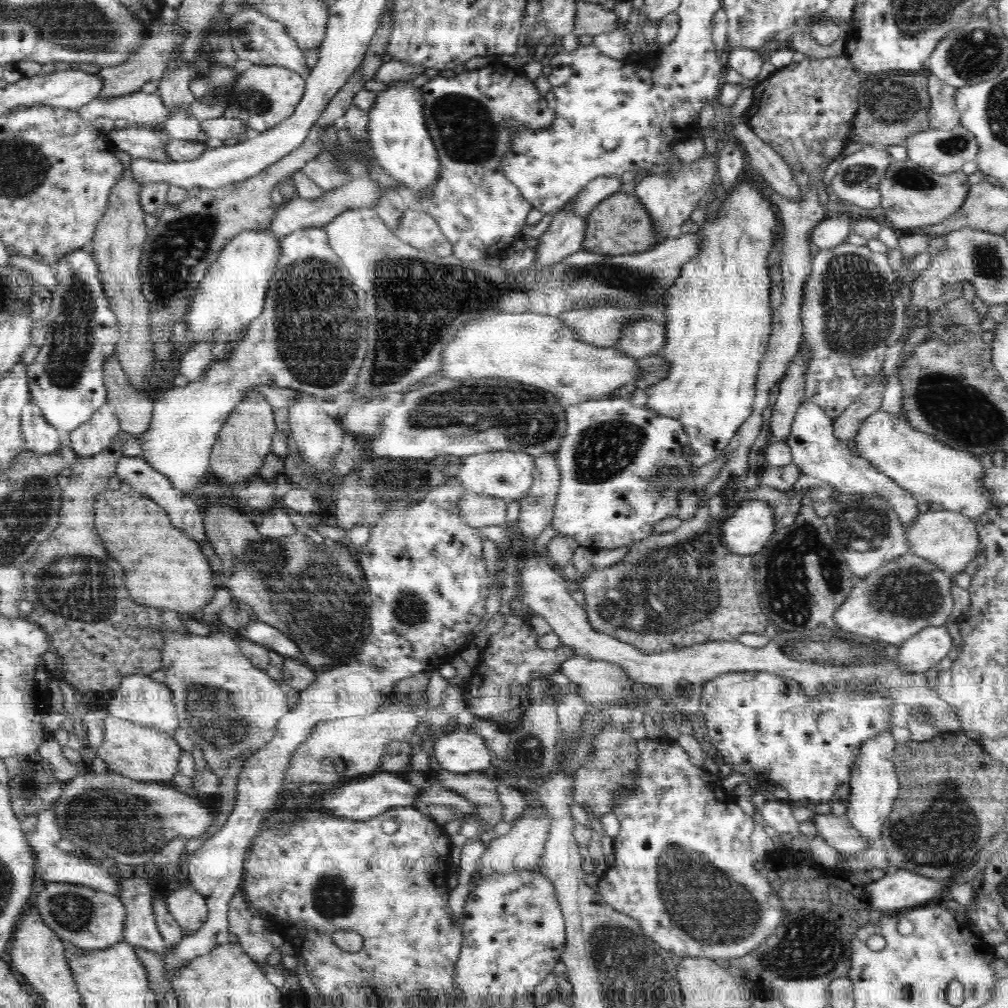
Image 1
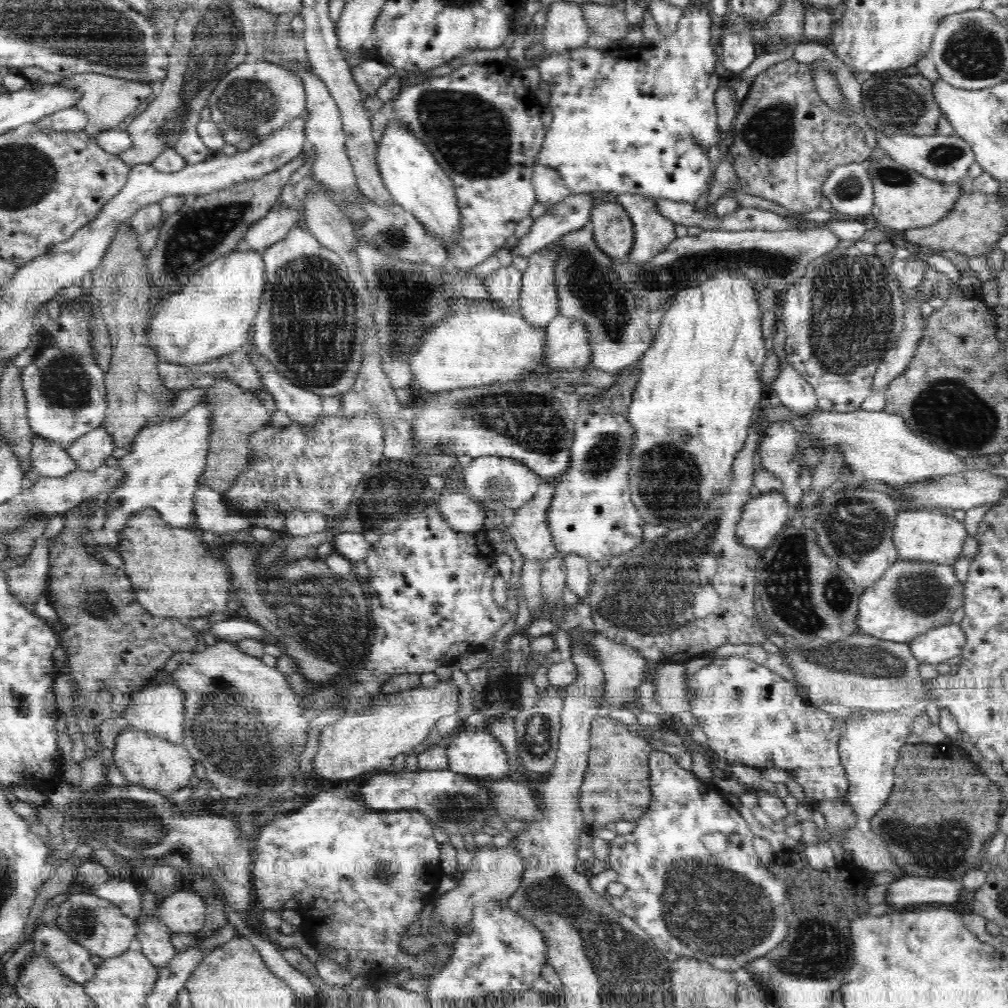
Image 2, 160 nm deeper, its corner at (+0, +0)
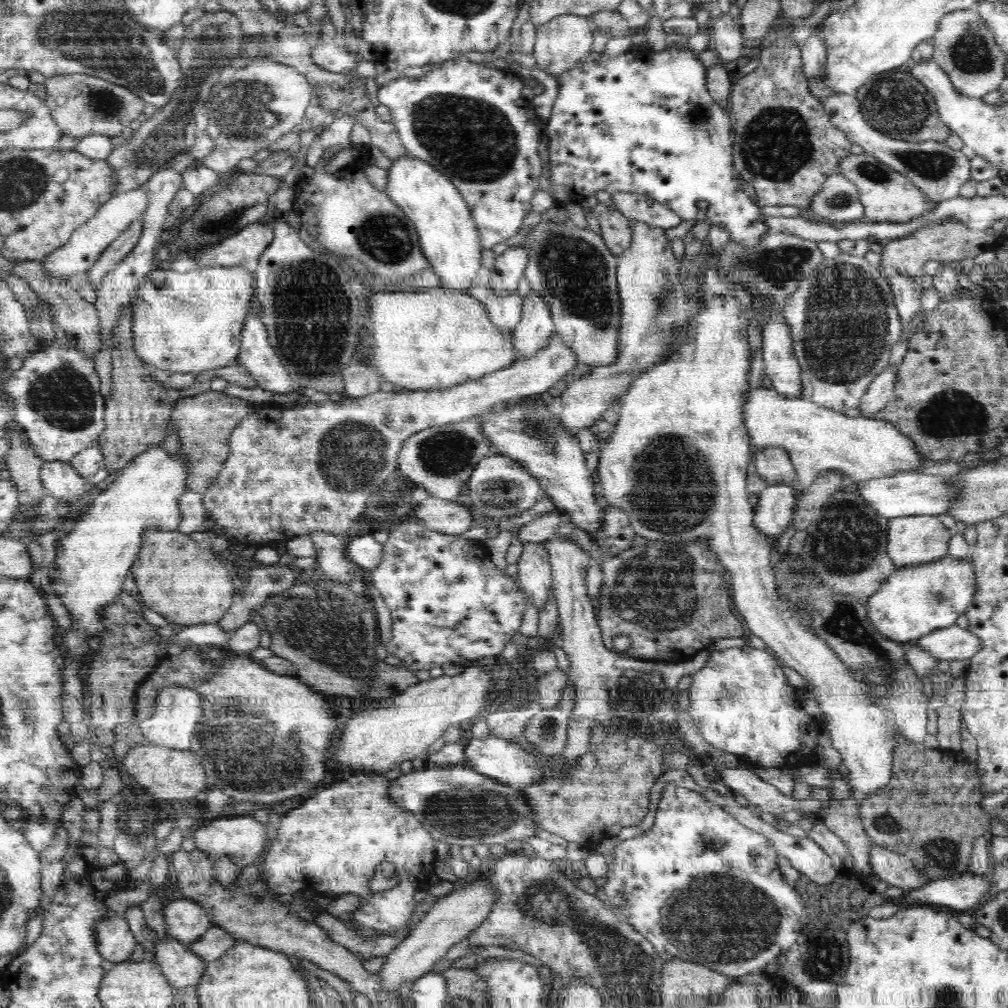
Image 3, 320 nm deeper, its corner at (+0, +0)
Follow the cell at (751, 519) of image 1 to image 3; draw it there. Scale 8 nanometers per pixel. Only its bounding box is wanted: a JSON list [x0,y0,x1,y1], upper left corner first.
[754,483,800,538]

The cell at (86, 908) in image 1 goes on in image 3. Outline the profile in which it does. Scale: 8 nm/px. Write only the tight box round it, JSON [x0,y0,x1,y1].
[96,910,136,963]

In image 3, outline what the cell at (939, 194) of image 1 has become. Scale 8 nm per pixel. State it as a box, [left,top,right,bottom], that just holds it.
[840,154,938,223]

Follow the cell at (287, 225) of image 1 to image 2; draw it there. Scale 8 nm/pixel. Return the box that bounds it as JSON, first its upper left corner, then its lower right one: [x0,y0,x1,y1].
[235,204,303,253]

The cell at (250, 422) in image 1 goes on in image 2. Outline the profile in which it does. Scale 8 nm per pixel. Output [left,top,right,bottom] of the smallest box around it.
[202,378,271,494]

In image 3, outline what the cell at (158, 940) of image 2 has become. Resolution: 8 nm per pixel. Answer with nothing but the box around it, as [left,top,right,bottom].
[154,935,206,989]

